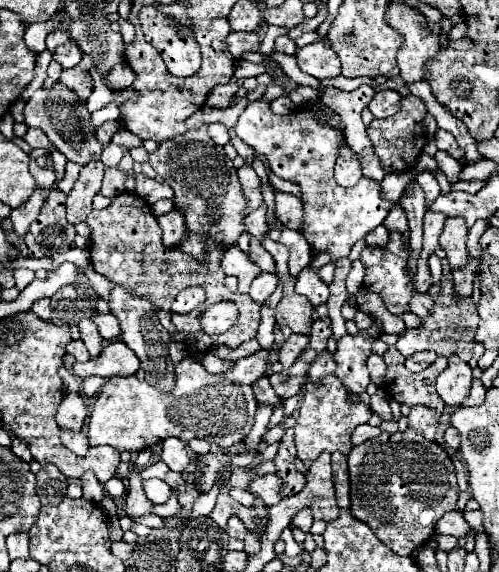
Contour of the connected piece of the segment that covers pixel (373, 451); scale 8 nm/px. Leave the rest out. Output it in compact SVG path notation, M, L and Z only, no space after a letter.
M408 428L406 432L382 432L348 454L350 512L368 524L374 534L396 554L408 556L434 534L438 518L456 508L458 484L454 464L438 442L426 440Z

